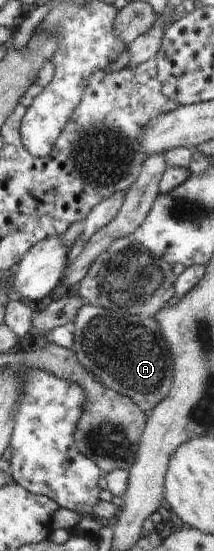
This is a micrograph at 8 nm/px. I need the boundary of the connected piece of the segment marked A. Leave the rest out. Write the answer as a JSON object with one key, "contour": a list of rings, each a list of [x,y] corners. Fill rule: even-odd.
{"contour":[[[86,304],[78,311],[74,323],[75,340],[71,349],[87,374],[91,374],[103,386],[129,398],[141,411],[153,410],[163,398],[166,398],[173,380],[173,358],[154,317],[128,315],[118,310],[105,310]]]}

